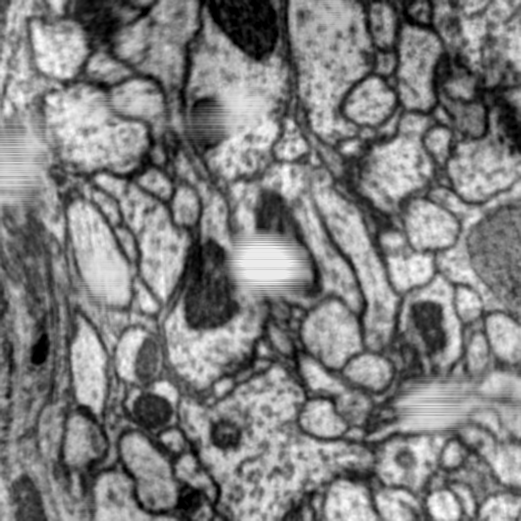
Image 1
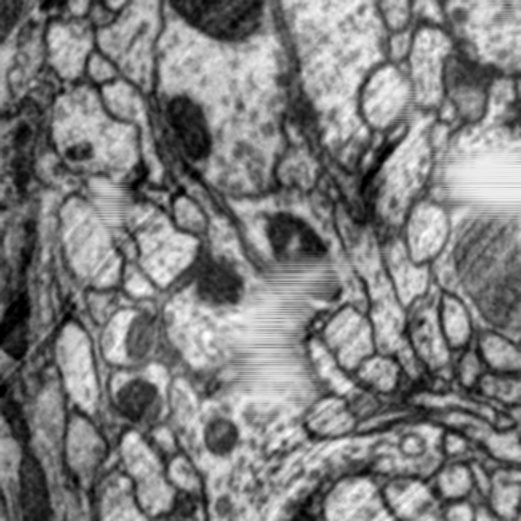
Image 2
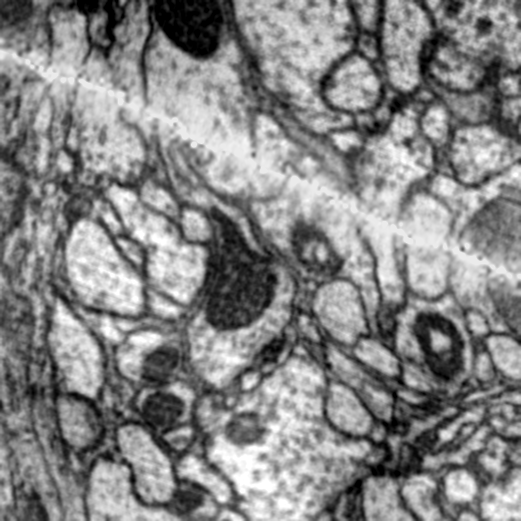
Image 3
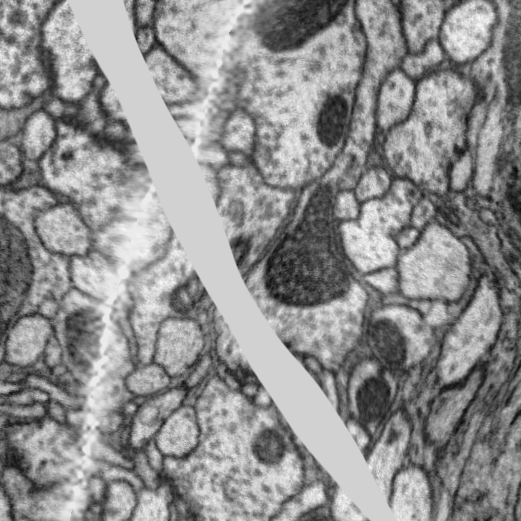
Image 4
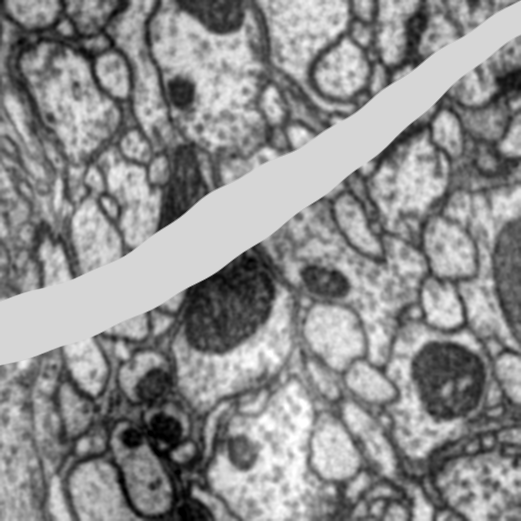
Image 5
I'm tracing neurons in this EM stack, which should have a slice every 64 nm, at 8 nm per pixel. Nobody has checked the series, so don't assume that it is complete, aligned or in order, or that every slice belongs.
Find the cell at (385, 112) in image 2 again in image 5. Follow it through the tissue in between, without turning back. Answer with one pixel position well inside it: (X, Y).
(346, 68)

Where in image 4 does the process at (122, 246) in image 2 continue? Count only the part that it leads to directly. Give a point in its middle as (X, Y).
(408, 235)

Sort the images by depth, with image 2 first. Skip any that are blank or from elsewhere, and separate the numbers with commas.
2, 1, 3, 4, 5

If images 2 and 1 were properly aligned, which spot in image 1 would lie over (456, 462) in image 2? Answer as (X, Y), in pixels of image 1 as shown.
(449, 486)

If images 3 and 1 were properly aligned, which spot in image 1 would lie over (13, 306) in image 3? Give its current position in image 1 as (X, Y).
(36, 309)

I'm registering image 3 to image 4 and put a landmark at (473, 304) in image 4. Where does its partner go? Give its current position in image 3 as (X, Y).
(74, 315)

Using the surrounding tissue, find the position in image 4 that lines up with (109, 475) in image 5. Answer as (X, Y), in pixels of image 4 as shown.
(404, 478)

